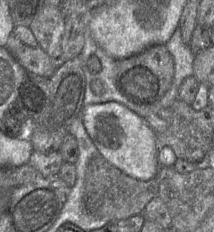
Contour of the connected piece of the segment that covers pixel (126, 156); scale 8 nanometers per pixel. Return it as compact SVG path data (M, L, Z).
M107 102L84 106L81 119L95 147L109 163L141 181L156 177L159 171L156 132L144 118L119 103Z

